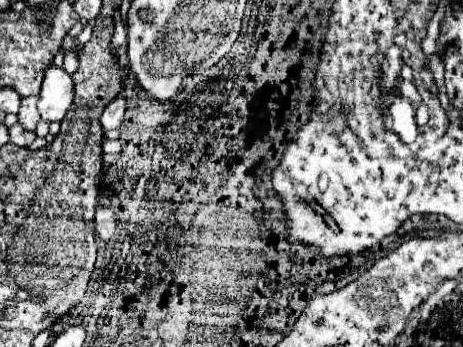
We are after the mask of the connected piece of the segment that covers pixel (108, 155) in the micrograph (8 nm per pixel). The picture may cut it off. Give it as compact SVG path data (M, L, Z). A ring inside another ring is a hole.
M105 139L102 145L103 150L103 166L112 164L114 158L122 152L122 145L119 140Z

